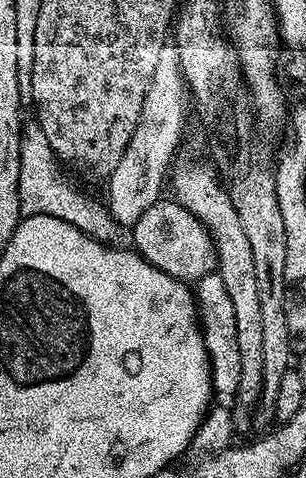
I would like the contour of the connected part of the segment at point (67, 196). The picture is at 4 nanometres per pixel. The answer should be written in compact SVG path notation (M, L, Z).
M33 116L20 123L18 146L18 206L22 217L45 214L46 217L61 218L77 226L87 236L96 240L111 242L120 225L112 217L108 207L85 194L79 194L62 176L57 157L39 120Z

